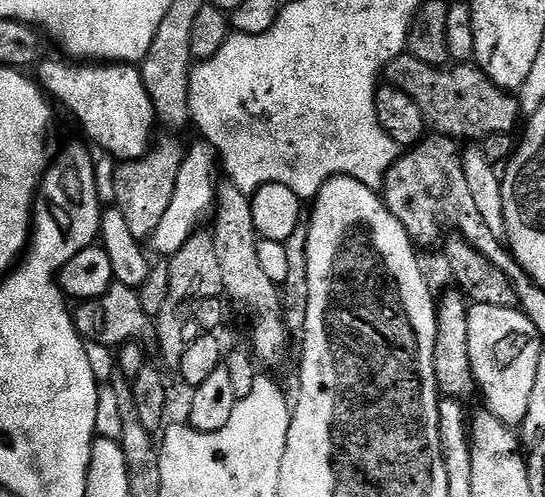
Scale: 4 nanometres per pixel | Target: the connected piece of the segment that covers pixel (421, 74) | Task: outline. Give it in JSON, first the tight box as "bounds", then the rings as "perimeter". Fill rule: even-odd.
{"bounds":[385,53,520,141],"perimeter":[[[408,53],[397,55],[385,69],[389,86],[400,89],[420,105],[427,128],[455,141],[481,141],[489,135],[508,135],[520,116],[520,103],[501,91],[478,65],[447,65],[433,67]]]}

